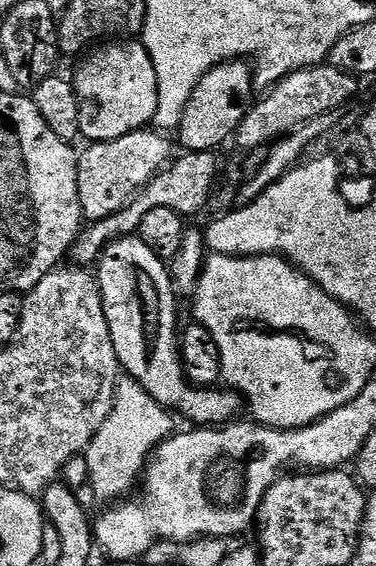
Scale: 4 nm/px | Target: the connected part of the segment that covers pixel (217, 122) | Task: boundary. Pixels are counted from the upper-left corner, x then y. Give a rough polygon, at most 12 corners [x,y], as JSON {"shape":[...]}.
{"shape":[[245,60],[196,83],[176,130],[209,153],[237,134],[255,97]]}

